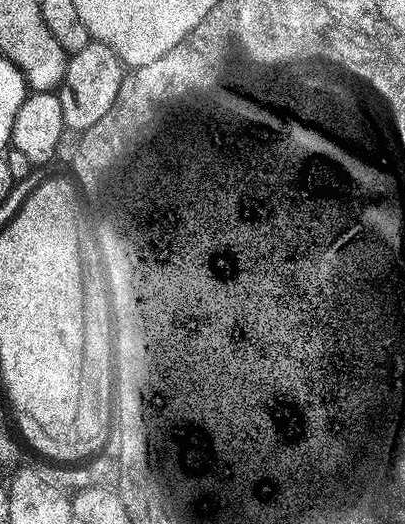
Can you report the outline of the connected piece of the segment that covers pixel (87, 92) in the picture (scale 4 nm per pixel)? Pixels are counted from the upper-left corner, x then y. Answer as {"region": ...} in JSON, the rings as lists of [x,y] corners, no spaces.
{"region":[[[92,42],[85,50],[70,53],[67,69],[63,74],[57,89],[61,102],[61,114],[65,116],[67,128],[82,134],[93,127],[115,104],[117,90],[121,90],[121,82],[125,75],[125,65],[119,56],[109,46]]]}

